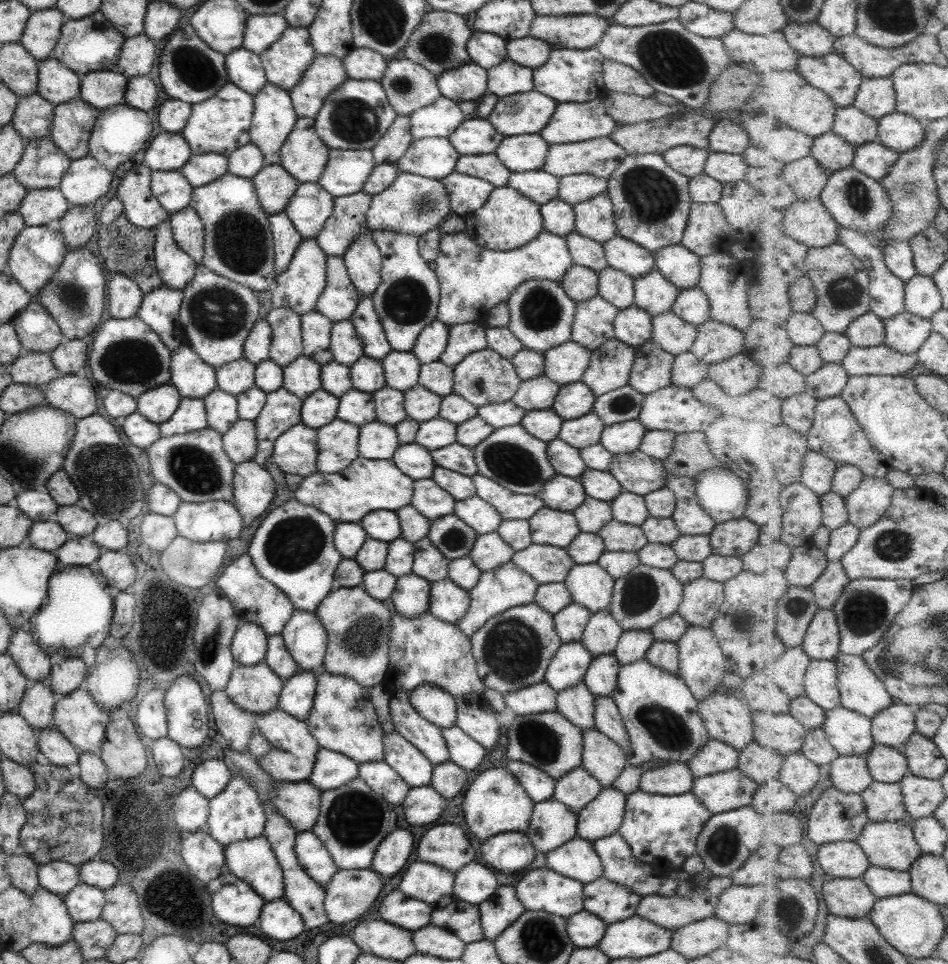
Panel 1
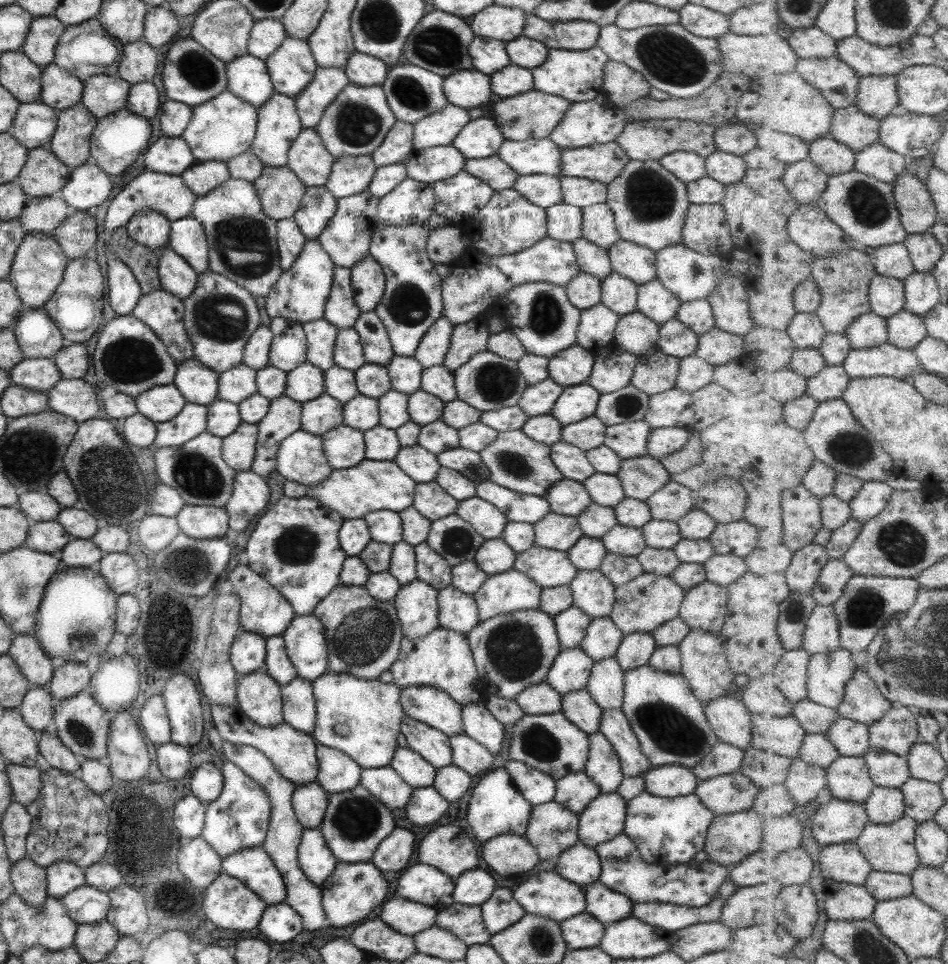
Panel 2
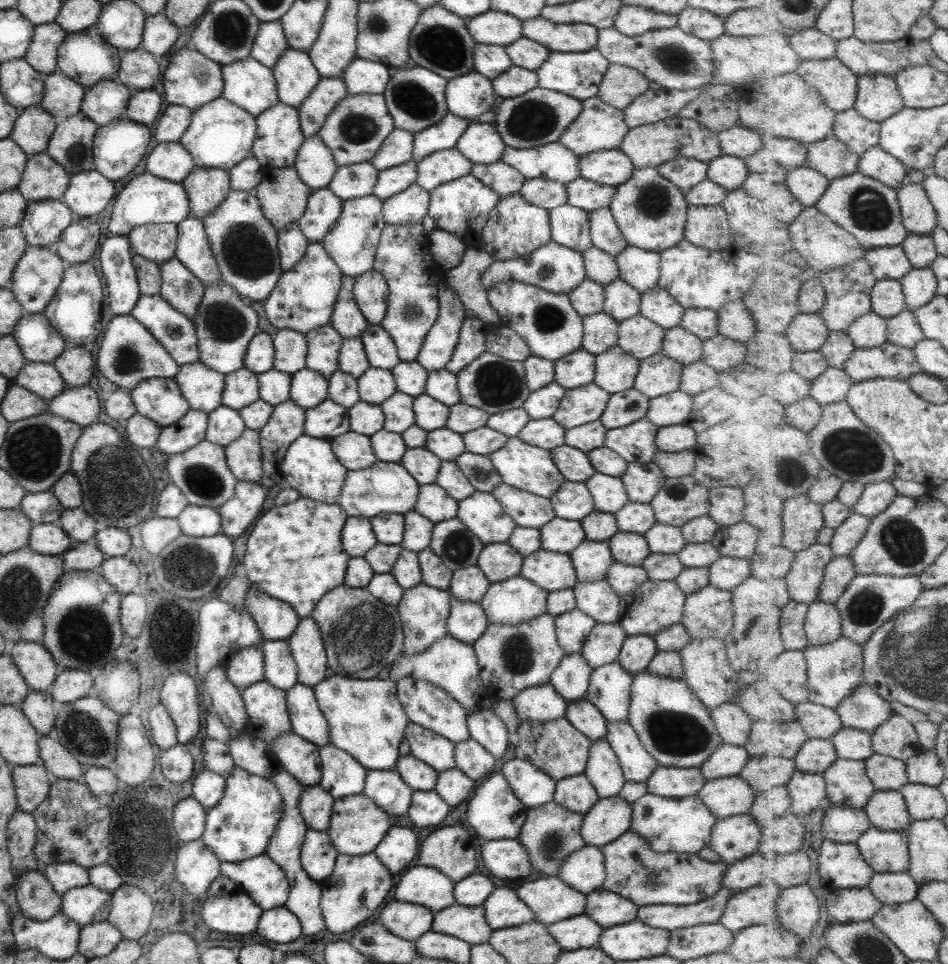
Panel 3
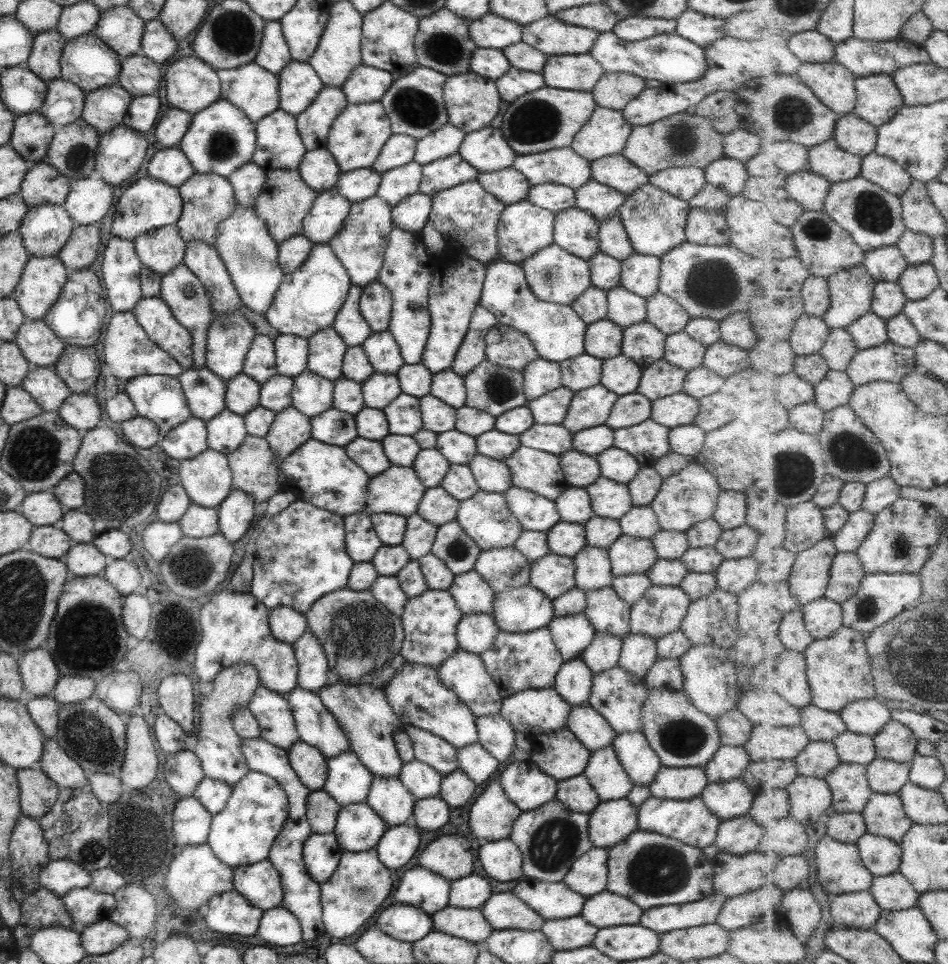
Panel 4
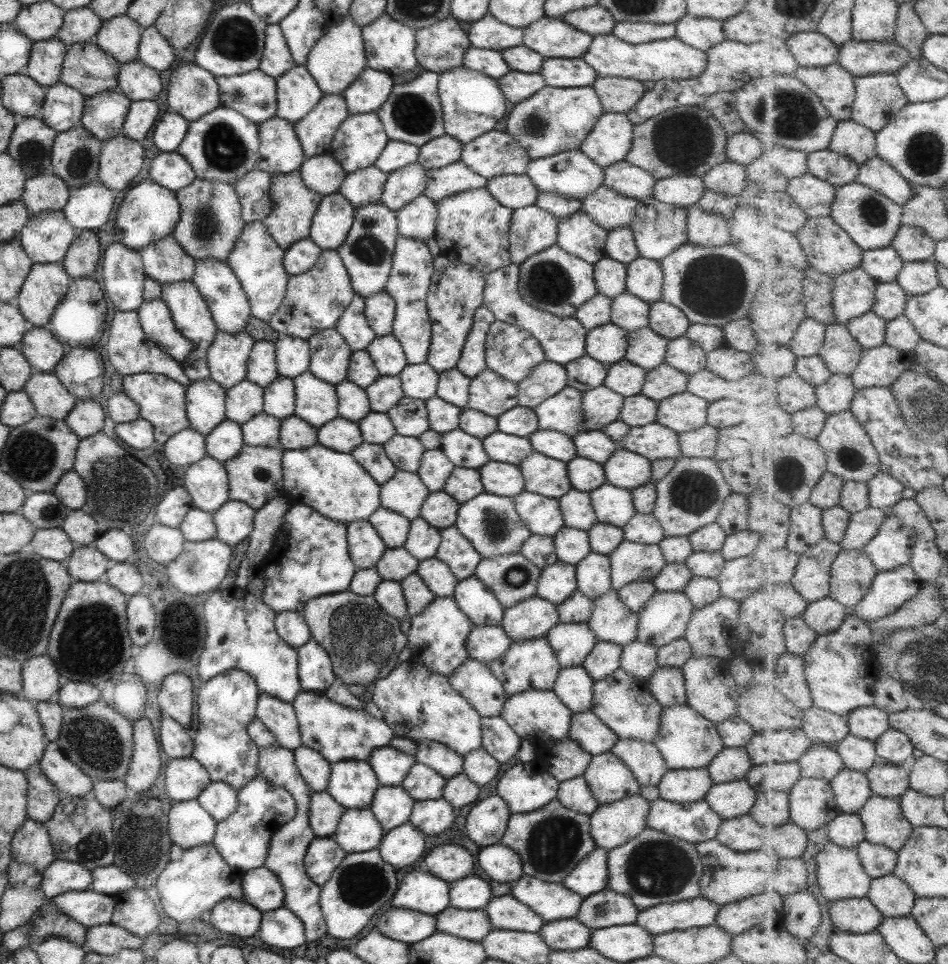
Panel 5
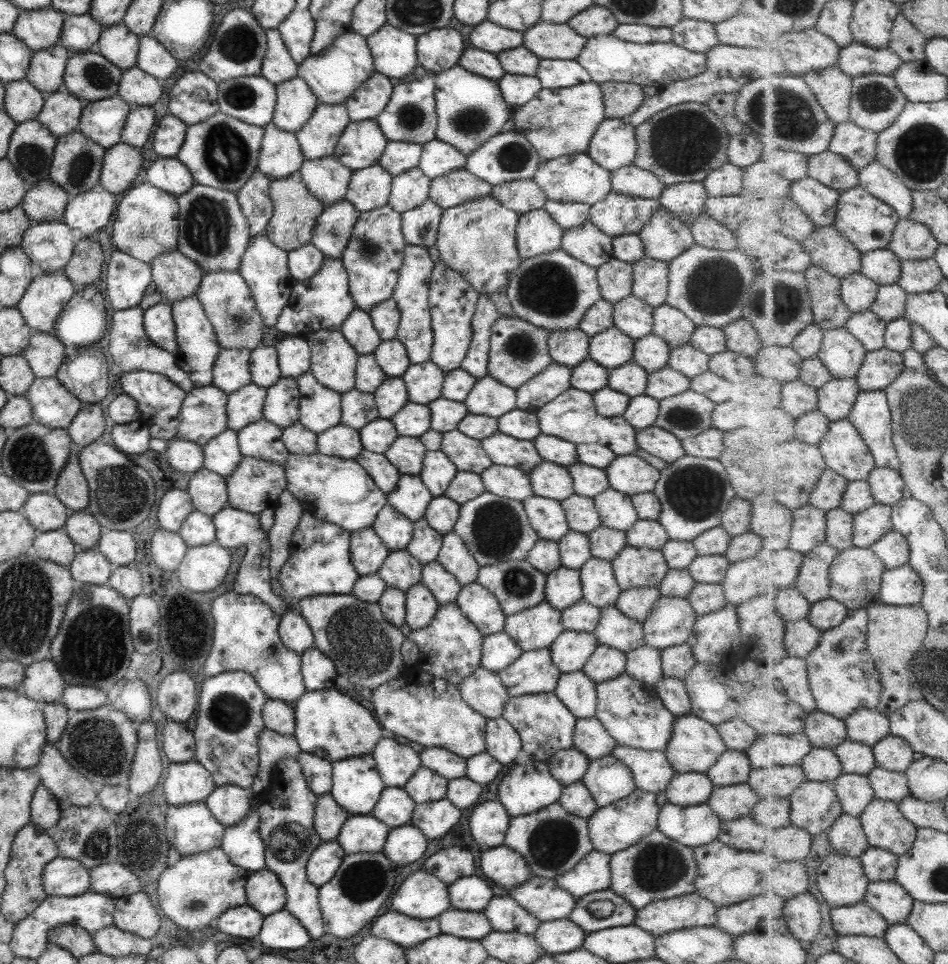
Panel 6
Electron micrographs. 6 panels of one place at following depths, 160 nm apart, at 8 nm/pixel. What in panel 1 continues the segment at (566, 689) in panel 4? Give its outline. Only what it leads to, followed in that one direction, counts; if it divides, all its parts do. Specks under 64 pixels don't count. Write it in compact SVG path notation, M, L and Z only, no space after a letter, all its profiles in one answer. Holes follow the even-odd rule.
M580 642L562 643L547 666L543 683L556 693L579 685L592 658Z

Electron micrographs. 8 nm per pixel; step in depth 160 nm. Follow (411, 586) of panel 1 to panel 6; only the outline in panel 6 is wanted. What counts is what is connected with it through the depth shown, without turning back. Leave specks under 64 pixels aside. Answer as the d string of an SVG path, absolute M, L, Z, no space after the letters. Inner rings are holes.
M451 602L439 606L427 626L410 631L407 638L414 642L419 649L419 657L415 665L419 670L458 686L463 679L471 677L471 674L480 668L482 636L475 626L465 618L456 603Z

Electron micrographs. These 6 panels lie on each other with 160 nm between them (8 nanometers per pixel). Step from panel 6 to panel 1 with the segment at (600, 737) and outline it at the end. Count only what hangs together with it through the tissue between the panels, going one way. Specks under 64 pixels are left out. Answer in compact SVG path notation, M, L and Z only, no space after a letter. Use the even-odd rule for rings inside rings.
M582 683L556 693L555 711L582 731L594 728L594 695Z

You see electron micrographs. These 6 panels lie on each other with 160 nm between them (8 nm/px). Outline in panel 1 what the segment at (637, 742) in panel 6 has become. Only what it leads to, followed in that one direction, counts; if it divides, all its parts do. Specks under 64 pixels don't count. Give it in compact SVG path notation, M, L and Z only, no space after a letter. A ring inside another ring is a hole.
M612 654L593 657L585 671L582 684L594 696L610 696L615 688L619 668L620 665Z

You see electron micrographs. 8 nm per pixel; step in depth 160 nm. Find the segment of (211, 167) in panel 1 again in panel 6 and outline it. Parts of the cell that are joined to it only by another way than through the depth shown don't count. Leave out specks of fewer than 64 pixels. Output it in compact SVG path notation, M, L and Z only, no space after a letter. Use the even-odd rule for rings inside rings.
M194 184L187 193L176 197L176 202L179 211L176 250L190 258L203 272L237 271L250 235L236 194Z

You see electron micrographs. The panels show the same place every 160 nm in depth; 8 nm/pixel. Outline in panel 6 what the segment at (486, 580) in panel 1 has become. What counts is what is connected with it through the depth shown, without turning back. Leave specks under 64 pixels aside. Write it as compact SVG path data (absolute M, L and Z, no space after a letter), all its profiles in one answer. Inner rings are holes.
M543 600L526 610L507 616L502 631L514 640L522 652L527 652L548 649L563 630L560 611Z

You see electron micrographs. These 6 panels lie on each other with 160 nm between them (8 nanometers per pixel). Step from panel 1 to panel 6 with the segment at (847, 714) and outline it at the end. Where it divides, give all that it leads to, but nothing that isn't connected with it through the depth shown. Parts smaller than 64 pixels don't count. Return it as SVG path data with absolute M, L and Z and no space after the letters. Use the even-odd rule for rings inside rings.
M847 739L834 751L842 762L844 773L869 775L877 766L874 747Z

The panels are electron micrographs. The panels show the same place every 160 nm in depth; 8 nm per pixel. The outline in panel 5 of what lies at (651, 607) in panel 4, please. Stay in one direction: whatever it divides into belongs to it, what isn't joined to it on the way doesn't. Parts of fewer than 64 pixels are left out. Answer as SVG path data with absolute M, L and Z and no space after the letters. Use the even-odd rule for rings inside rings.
M656 591L647 599L644 607L636 613L638 616L636 626L636 640L641 643L652 645L656 649L683 639L692 613L691 601L682 592L659 592Z

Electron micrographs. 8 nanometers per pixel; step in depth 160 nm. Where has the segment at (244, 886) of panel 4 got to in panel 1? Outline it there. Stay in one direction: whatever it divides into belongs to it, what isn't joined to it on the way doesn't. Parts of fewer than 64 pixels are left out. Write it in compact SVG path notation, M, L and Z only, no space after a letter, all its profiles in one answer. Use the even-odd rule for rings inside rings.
M264 836L232 842L223 854L224 871L246 882L265 903L282 898L282 870Z

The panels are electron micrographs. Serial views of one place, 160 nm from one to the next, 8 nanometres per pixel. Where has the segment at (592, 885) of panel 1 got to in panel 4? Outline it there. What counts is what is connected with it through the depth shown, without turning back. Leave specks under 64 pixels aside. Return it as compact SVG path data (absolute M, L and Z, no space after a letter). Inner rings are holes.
M601 891L591 895L591 898L585 898L581 916L595 928L607 928L619 924L637 924L641 912L634 902L619 898L619 895L609 891Z

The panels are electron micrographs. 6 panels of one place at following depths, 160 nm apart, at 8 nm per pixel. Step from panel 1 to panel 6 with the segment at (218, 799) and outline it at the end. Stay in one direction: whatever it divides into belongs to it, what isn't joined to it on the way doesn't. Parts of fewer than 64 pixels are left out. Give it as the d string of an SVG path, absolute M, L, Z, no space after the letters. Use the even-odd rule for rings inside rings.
M255 799L252 800L250 813L239 824L225 827L219 846L231 864L250 873L266 868L263 841L258 831L258 806Z

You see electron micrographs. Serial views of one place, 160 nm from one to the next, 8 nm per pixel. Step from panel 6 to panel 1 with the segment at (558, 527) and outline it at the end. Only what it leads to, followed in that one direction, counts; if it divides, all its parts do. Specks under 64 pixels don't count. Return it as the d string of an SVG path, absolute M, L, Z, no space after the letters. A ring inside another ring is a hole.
M479 473L471 476L471 480L475 494L493 507L502 520L526 521L544 507L543 501L536 495L515 494Z

